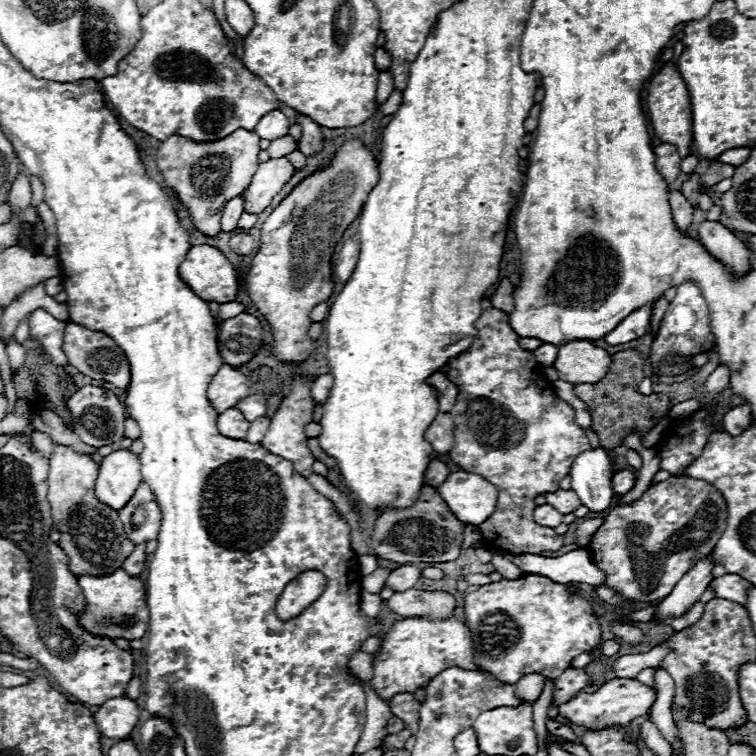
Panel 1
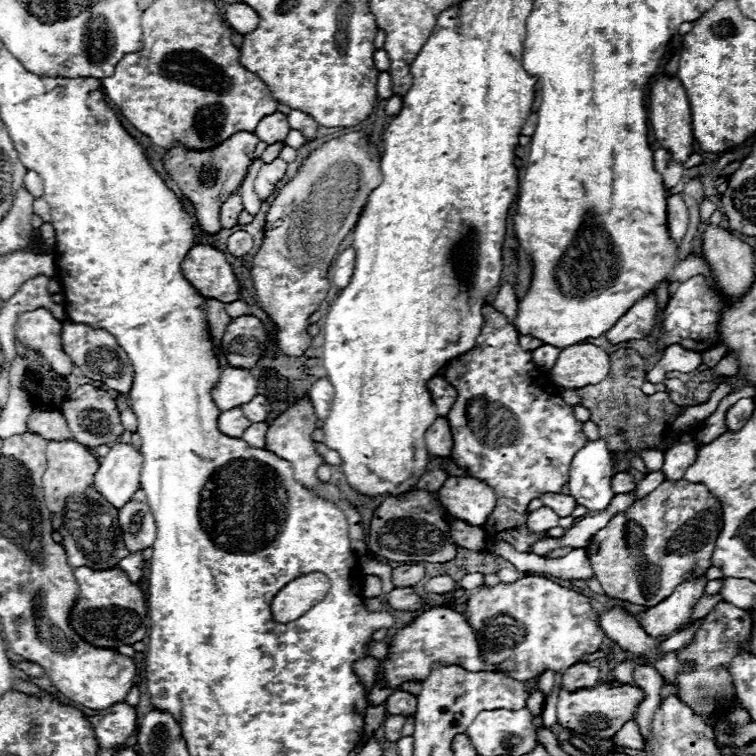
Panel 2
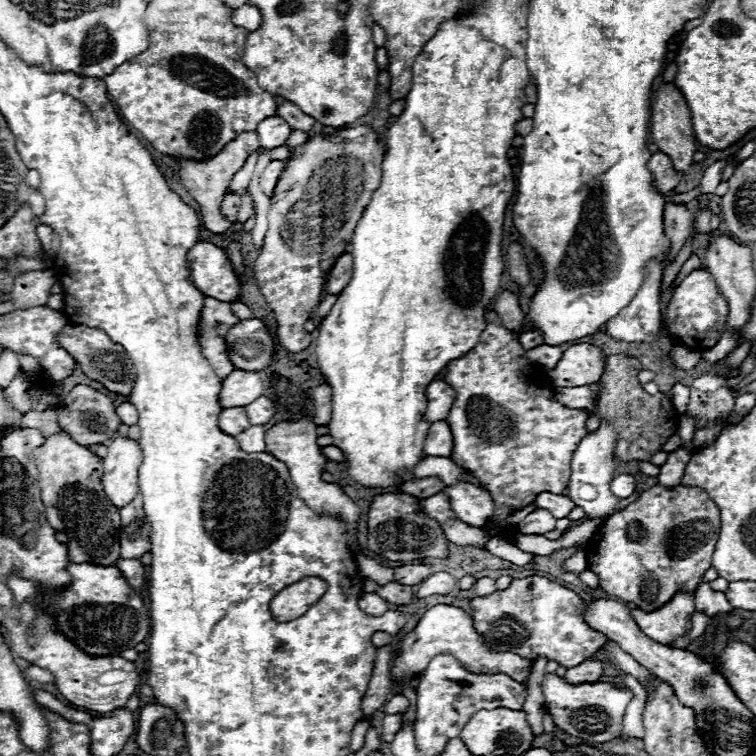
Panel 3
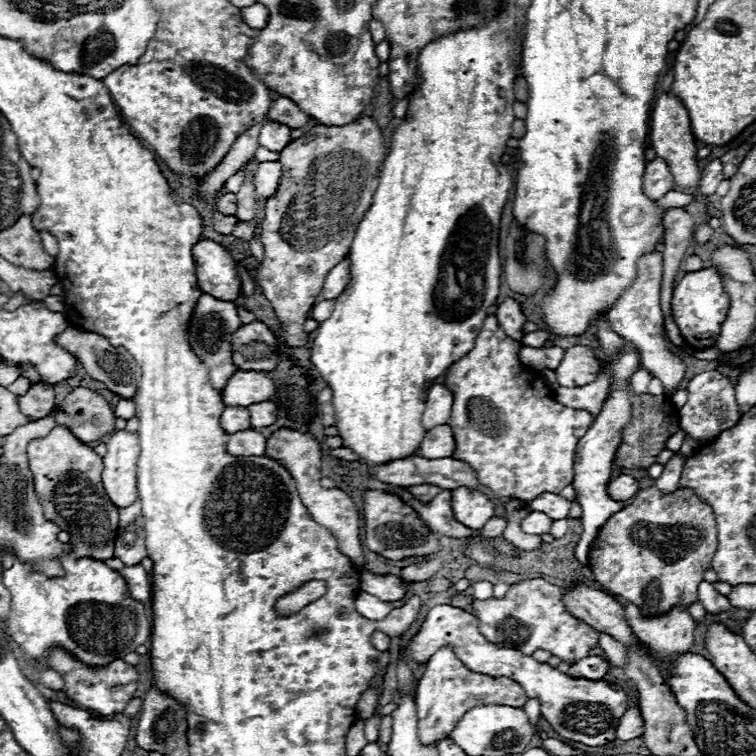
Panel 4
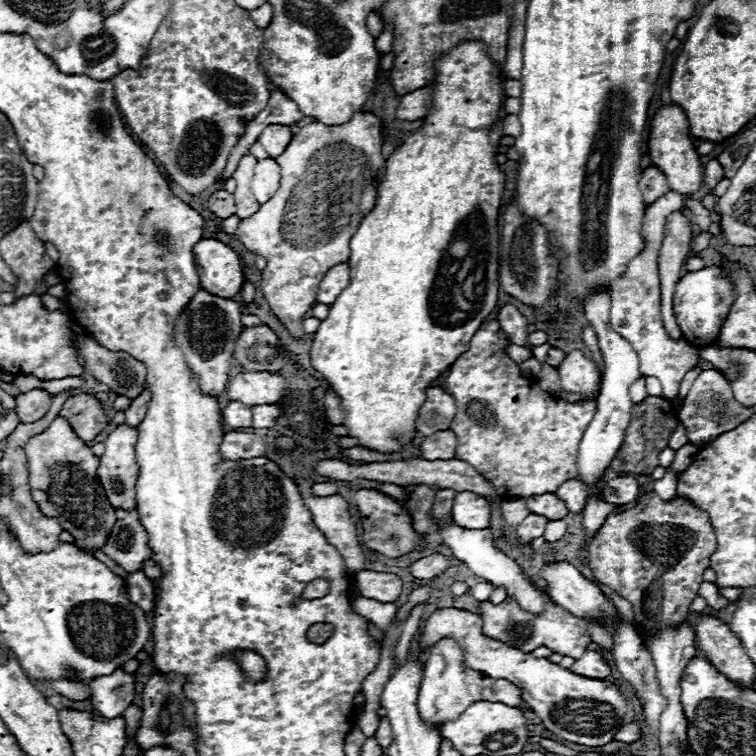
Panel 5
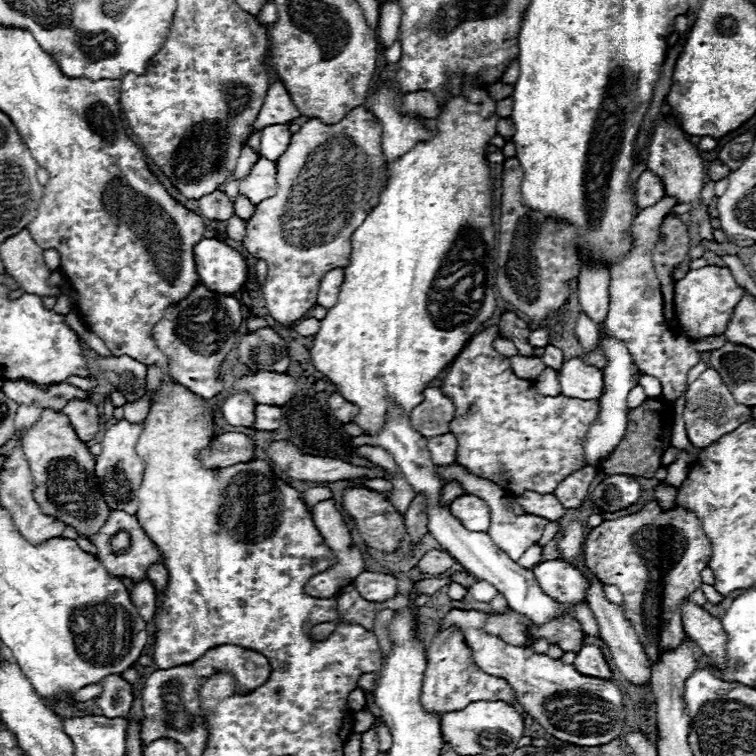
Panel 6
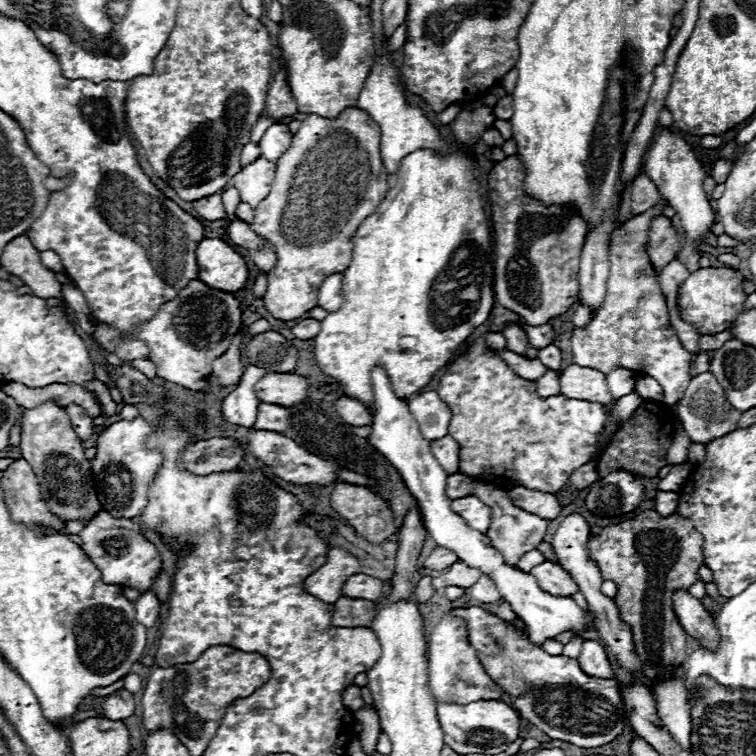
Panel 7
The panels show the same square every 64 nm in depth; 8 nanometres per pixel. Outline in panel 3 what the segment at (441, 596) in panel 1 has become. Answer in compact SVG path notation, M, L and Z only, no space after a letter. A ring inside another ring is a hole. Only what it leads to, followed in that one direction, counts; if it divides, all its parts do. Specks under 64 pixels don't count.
M390 582L386 586L380 586L378 596L382 596L384 600L388 600L390 604L410 604L414 600L414 594L410 590L410 586L398 584L398 582Z

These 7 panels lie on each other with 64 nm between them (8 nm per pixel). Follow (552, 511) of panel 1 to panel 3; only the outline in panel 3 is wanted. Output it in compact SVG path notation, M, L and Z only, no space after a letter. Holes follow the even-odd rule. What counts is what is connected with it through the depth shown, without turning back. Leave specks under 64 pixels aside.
M538 508L536 512L528 514L524 518L524 522L518 524L520 531L524 534L540 534L543 535L550 530L554 530L556 526L556 518L548 512L548 510L542 510Z

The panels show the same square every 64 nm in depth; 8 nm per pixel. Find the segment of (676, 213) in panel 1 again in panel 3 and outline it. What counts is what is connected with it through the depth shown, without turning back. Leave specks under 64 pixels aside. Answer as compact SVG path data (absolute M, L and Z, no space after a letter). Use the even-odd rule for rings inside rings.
M666 202L664 208L664 232L672 244L672 252L670 258L674 260L674 256L680 252L680 248L684 246L688 234L690 234L690 226L692 226L692 216L686 210L684 204L674 204L674 202Z

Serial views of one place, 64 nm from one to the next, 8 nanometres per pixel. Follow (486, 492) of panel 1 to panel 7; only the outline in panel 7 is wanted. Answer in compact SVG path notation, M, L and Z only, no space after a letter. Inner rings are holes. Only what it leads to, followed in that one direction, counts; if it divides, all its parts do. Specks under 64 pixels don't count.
M476 496L456 498L456 500L452 500L452 510L456 514L460 514L470 528L474 528L482 534L488 532L490 520L492 520L492 508L484 502L480 502L480 498L476 498Z

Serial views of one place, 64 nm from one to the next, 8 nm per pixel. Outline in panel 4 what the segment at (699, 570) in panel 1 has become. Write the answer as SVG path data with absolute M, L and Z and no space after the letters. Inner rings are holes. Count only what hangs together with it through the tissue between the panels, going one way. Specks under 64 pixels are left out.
M624 604L626 618L636 632L636 636L646 642L652 650L660 654L672 652L690 652L694 642L694 620L688 608L672 608L666 614L646 618L634 604Z

